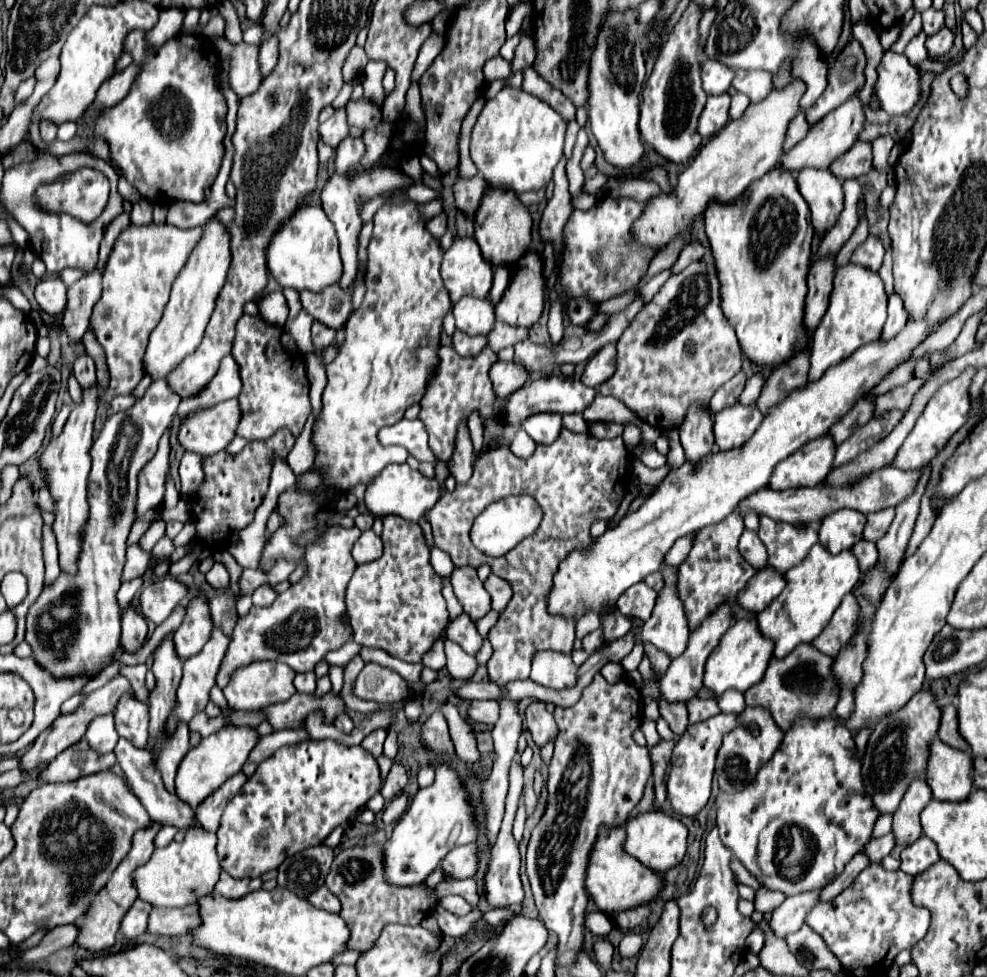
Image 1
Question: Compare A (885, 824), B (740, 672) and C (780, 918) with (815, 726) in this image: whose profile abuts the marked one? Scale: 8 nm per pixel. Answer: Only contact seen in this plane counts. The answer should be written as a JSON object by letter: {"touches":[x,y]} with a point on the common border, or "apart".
{"A":{"touches":[873,827]},"B":"apart","C":{"touches":[802,892]}}

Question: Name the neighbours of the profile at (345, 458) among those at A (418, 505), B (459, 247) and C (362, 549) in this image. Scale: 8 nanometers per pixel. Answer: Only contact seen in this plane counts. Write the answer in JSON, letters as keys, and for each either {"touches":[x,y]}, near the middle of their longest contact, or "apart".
{"A":{"touches":[386,466]},"B":{"touches":[443,280]},"C":"apart"}

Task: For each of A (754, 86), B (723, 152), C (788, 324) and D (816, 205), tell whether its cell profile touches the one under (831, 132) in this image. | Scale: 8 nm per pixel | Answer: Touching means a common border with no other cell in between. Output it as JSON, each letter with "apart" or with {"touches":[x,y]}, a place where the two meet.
{"A":"apart","B":{"touches":[778,159]},"C":{"touches":[785,169]},"D":{"touches":[811,167]}}

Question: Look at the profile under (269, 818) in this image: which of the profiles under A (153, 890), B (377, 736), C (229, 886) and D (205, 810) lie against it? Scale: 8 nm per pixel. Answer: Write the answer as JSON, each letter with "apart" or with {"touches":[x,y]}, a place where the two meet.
{"A":{"touches":[216,852]},"B":{"touches":[368,750]},"C":{"touches":[238,877]},"D":{"touches":[228,802]}}

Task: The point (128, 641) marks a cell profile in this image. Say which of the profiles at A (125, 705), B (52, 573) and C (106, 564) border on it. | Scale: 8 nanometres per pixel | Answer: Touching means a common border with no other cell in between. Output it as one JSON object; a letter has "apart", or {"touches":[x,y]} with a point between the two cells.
{"A":"apart","B":"apart","C":{"touches":[120,628]}}

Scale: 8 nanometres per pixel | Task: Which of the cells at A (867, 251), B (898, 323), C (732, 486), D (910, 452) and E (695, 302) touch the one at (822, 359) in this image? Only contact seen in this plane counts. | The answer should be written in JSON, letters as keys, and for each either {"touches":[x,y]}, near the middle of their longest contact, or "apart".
{"A":{"touches":[863,266]},"B":{"touches":[886,318]},"C":{"touches":[844,359]},"D":"apart","E":"apart"}

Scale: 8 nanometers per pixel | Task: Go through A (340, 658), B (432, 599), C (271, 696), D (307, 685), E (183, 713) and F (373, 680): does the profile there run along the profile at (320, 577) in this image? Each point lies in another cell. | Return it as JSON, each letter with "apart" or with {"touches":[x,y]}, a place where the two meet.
{"A":{"touches":[337,649]},"B":{"touches":[346,589]},"C":{"touches":[260,659]},"D":{"touches":[304,672]},"E":{"touches":[221,661]},"F":"apart"}

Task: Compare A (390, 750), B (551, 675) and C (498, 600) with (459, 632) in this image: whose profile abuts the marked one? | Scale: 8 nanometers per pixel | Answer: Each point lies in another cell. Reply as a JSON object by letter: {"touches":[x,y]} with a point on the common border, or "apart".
{"A":"apart","B":"apart","C":"apart"}

